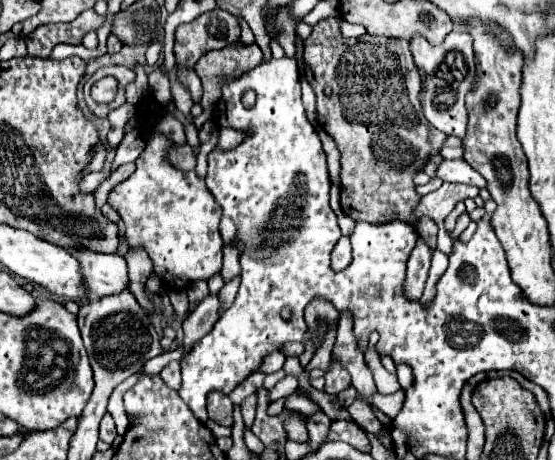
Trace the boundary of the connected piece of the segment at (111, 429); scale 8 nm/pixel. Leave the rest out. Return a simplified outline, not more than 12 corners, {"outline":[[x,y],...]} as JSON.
{"outline":[[110,414],[100,422],[100,440],[112,444],[116,426]]}

